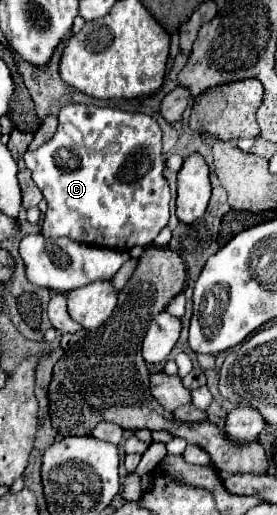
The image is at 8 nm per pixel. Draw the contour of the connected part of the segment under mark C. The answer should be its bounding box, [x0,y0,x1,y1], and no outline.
[25,104,169,252]

